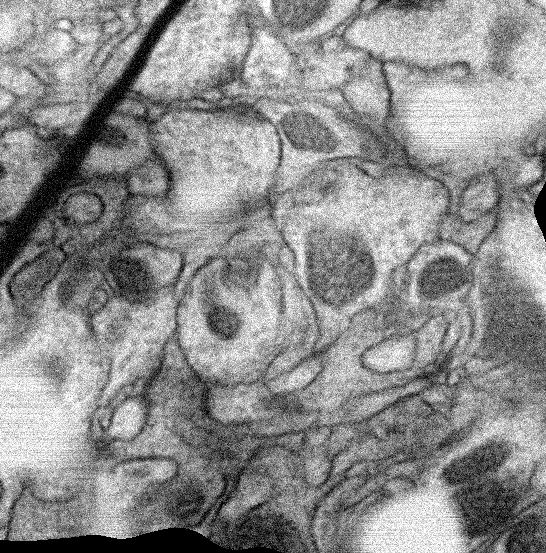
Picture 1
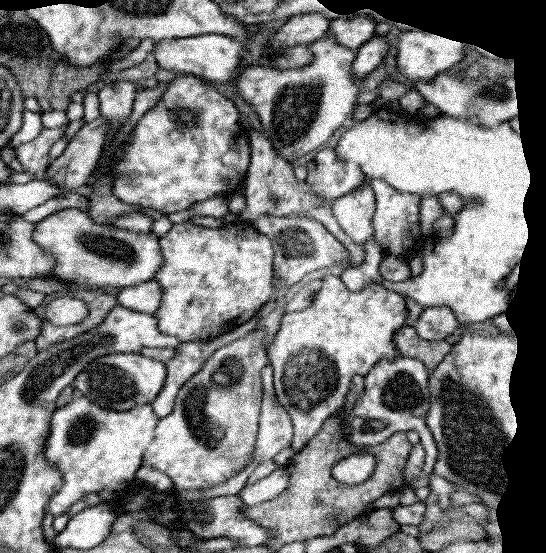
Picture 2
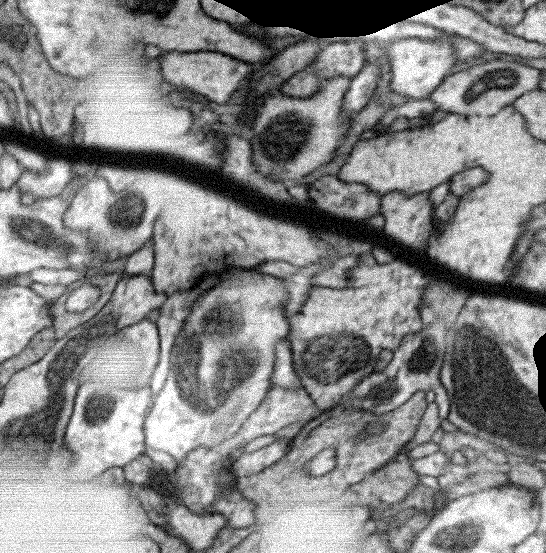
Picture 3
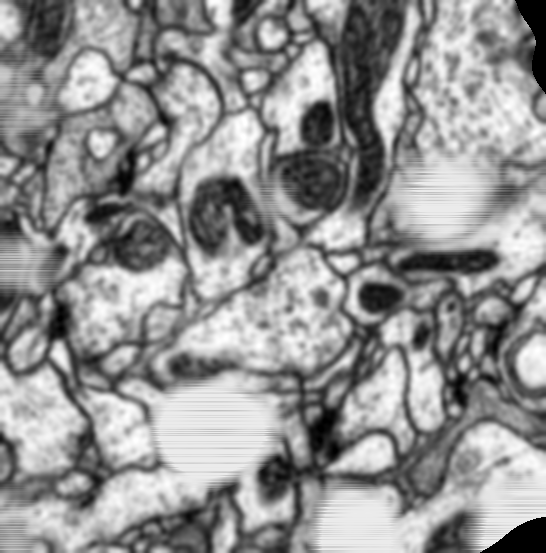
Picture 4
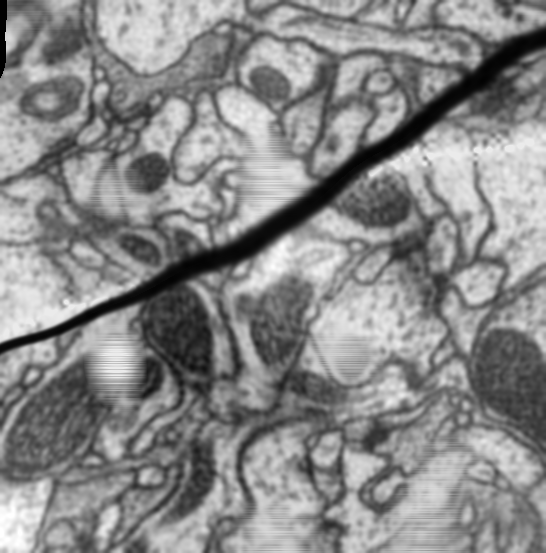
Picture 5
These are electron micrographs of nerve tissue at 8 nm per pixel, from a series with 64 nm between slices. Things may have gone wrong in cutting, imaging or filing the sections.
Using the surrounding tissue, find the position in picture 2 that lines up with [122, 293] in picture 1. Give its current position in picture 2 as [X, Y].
[91, 394]

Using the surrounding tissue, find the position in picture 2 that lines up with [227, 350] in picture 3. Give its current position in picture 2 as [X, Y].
[233, 387]

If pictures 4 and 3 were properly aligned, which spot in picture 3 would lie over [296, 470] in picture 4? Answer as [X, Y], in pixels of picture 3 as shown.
[249, 141]

